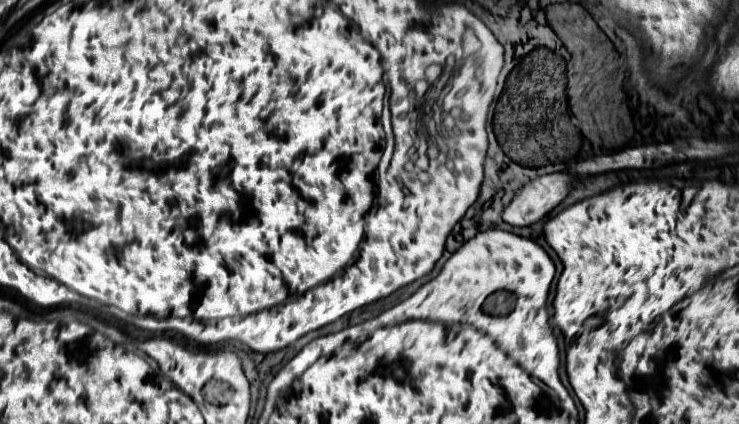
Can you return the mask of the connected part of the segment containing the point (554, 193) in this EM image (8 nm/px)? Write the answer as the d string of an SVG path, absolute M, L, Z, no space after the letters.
M551 173L537 177L523 185L503 209L503 221L515 227L525 227L543 219L569 191L571 177L565 173Z

